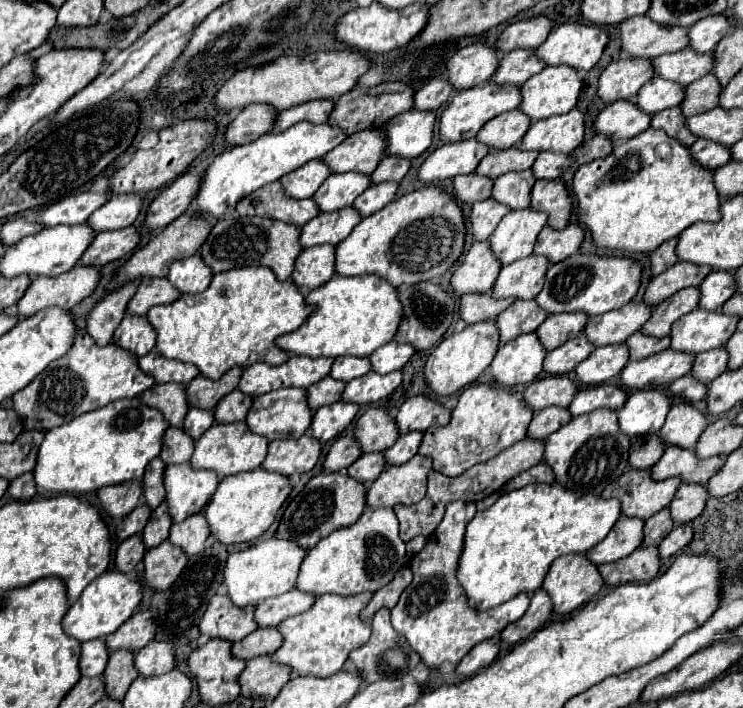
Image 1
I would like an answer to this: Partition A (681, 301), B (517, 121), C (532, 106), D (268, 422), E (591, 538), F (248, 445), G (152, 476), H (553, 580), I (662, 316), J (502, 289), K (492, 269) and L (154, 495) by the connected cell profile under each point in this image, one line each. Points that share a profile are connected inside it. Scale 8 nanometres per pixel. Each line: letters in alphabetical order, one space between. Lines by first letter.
A I
B
C
D
E
F
G L
H
J
K

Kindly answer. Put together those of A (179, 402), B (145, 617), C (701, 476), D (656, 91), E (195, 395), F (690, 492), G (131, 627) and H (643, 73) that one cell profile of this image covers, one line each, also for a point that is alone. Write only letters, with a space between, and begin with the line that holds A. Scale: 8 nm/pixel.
A
B G
C
D
E
F
H

